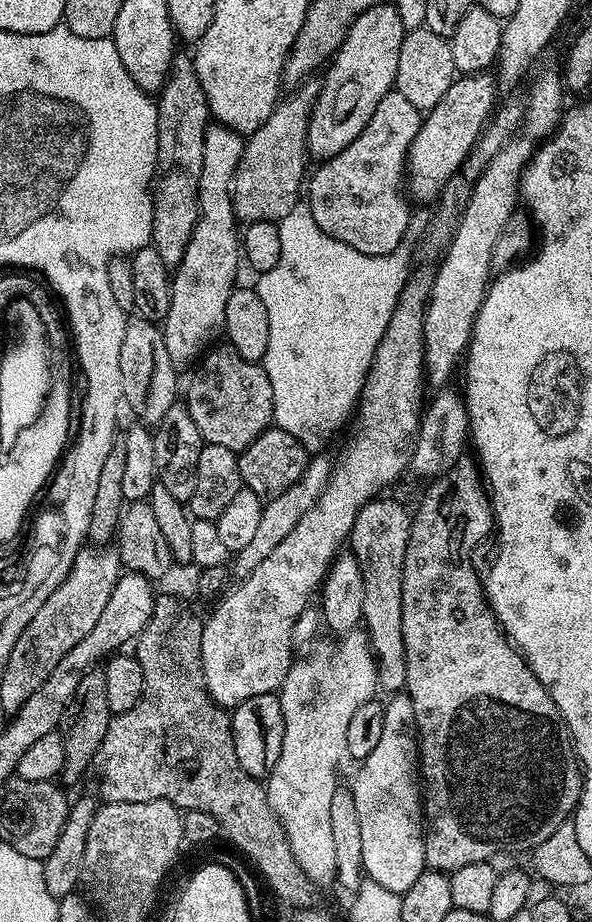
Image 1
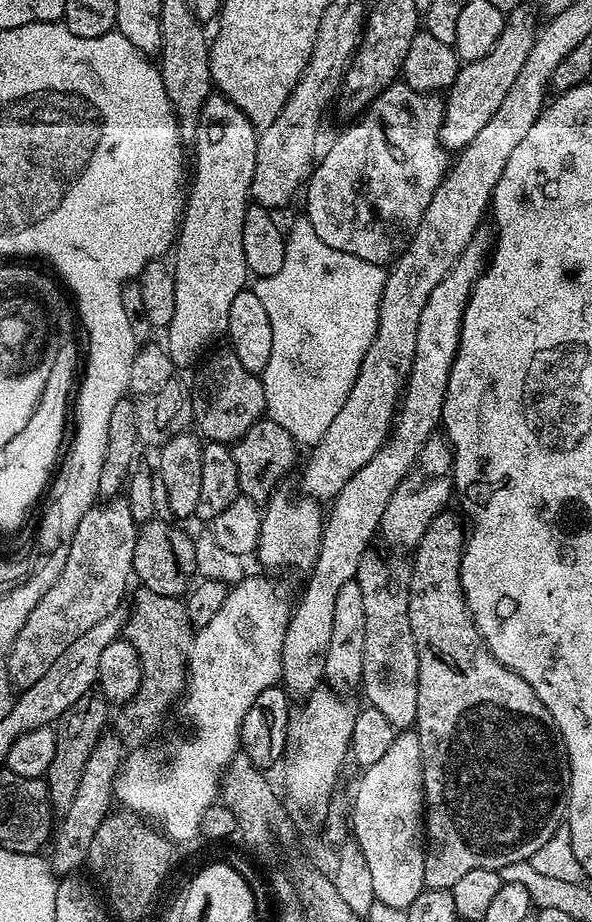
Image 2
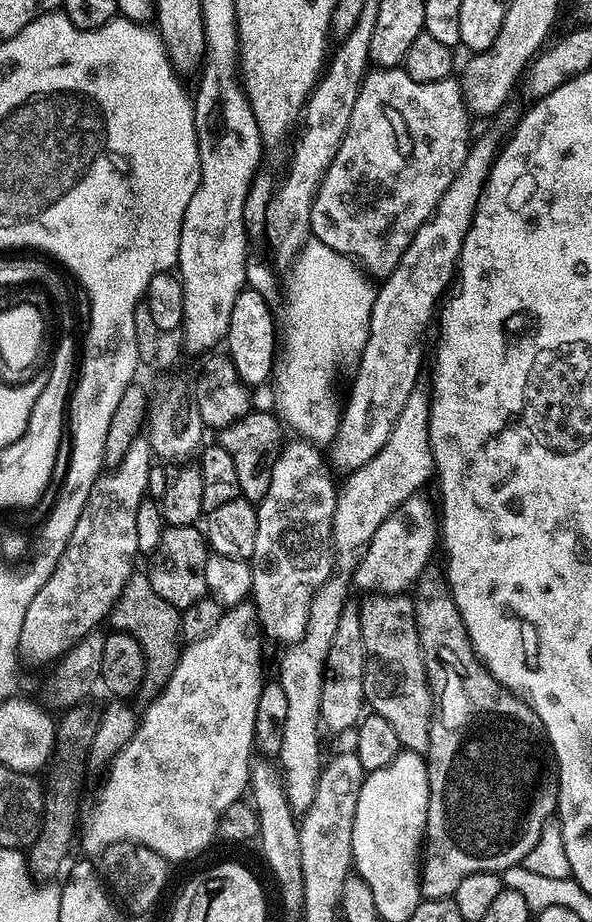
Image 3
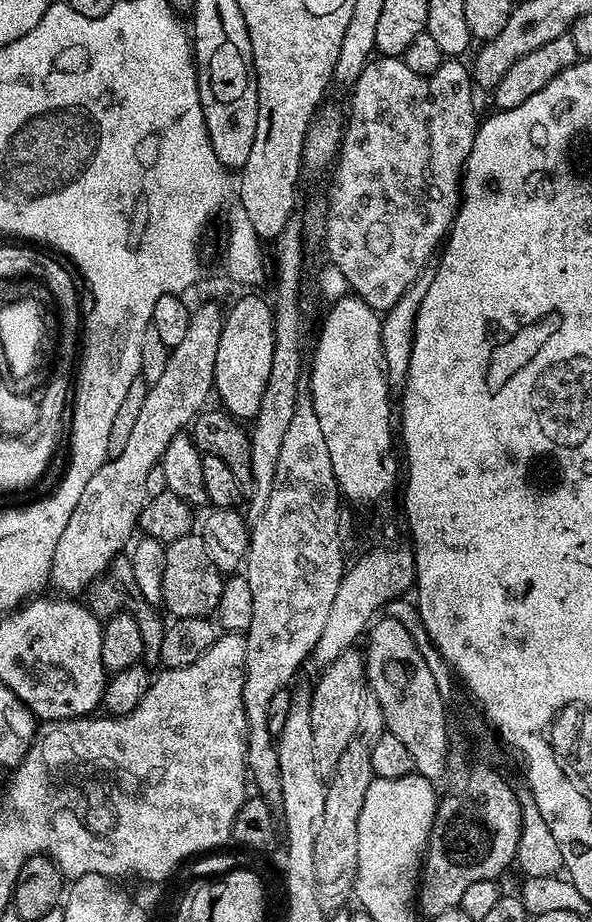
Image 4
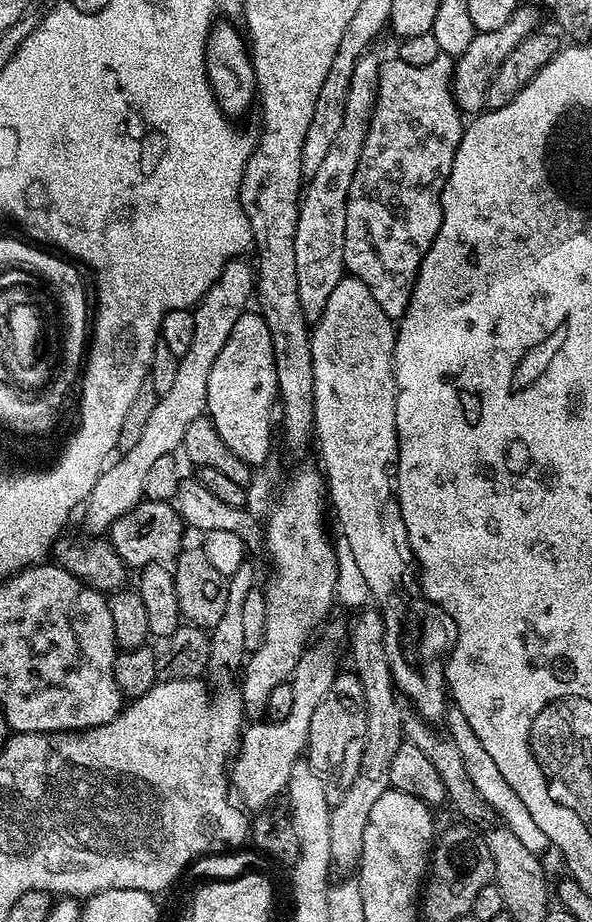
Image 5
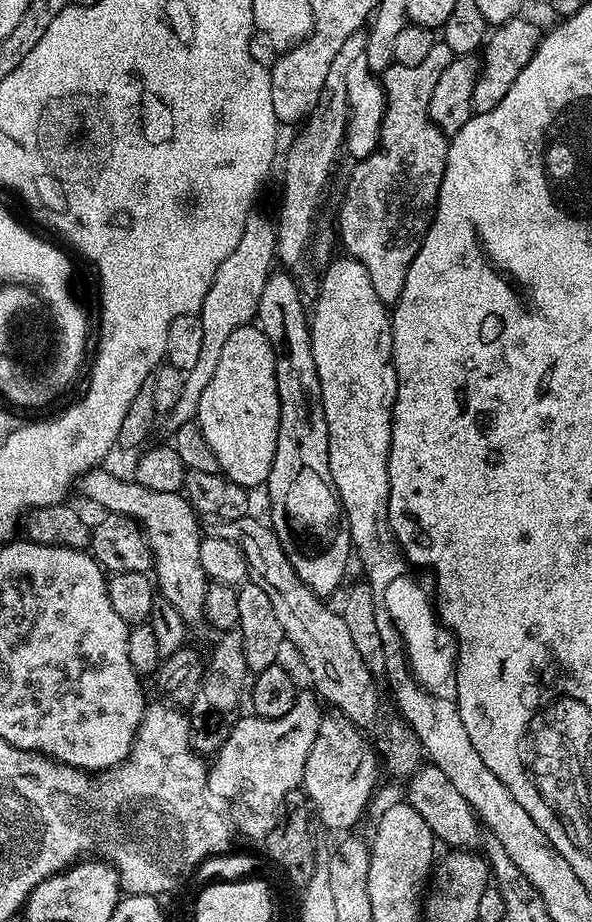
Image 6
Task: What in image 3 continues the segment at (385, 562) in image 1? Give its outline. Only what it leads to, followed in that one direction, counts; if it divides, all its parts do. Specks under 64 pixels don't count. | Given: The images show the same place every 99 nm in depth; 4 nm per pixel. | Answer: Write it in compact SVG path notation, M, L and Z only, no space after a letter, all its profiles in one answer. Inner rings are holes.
M408 594L367 597L358 611L362 622L362 643L366 646L366 674L364 698L367 707L394 729L401 749L427 753L434 715L432 687L428 685L428 671L424 665L422 646L416 625L416 606Z

